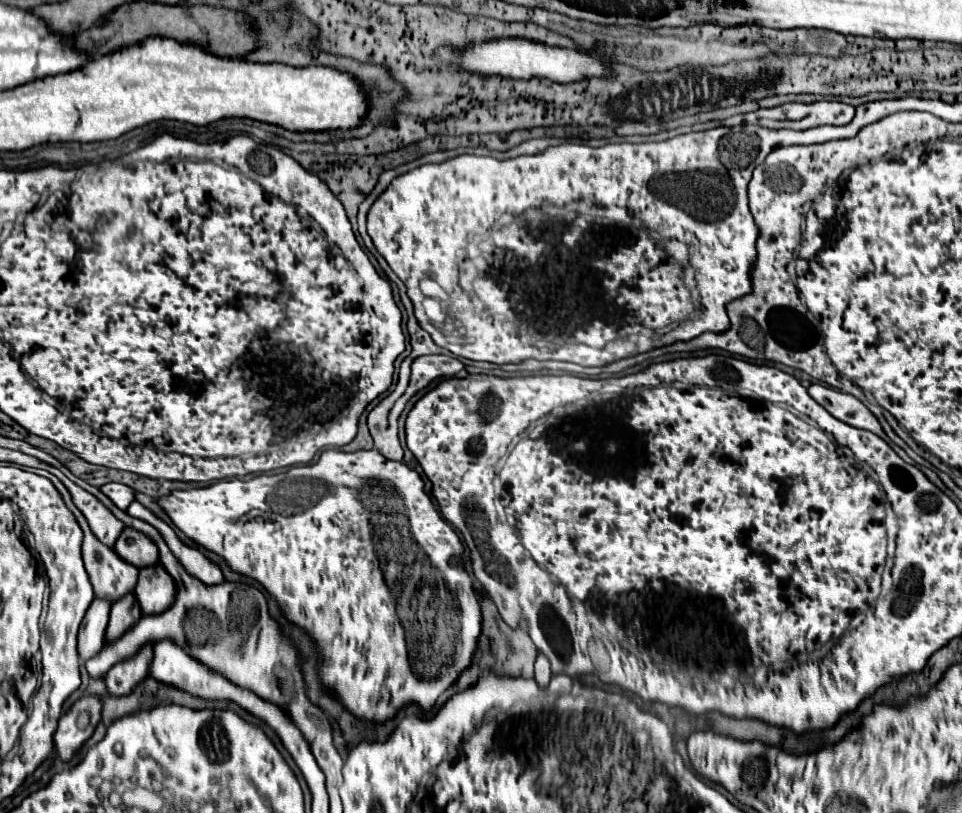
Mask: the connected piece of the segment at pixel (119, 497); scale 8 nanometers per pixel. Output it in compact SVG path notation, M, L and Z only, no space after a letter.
M110 482L110 484L104 484L100 488L120 510L126 510L128 504L134 502L134 488L126 486L126 484L120 484L120 482Z

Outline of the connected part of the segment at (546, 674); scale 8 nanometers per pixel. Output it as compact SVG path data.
M538 654L538 658L536 658L536 682L540 684L540 686L548 686L548 682L550 682L550 678L552 678L552 670L550 670L550 662L548 662L548 658L544 656L544 654Z

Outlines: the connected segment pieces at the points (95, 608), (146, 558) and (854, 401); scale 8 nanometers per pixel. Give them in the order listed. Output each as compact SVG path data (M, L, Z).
M94 598L78 632L78 654L82 660L88 660L104 646L104 628L108 628L108 600Z
M124 528L120 538L114 544L114 550L118 552L120 558L128 560L130 564L144 568L144 566L152 566L158 562L158 548L156 544L152 544L152 540L148 540L148 536L144 536L142 532L136 532L134 528Z
M814 382L808 388L808 392L834 418L838 418L838 420L842 420L842 422L846 422L850 426L856 426L856 428L862 428L862 430L870 430L870 432L878 434L880 438L884 438L886 442L890 442L890 438L884 434L880 422L876 420L876 416L858 398L854 398L852 394L844 394L840 390L834 390L834 388L818 384L818 382Z

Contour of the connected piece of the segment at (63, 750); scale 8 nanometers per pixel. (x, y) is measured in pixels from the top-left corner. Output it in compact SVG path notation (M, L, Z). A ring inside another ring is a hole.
M96 694L82 696L62 718L54 734L54 742L62 760L70 760L72 754L92 736L102 712L102 698Z

